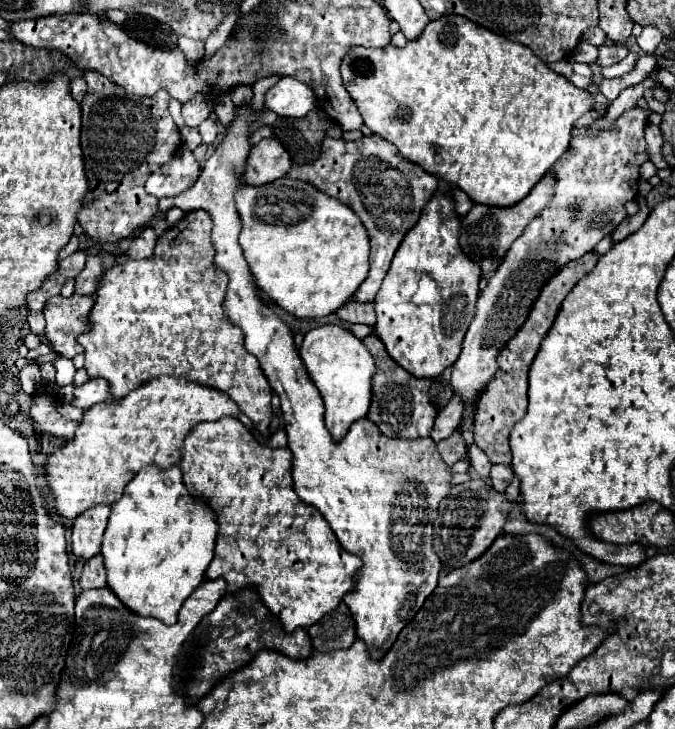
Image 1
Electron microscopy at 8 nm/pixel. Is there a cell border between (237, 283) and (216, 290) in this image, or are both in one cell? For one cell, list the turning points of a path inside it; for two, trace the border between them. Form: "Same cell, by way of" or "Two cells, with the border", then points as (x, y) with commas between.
Two cells, with the border (214, 250), (215, 257), (213, 262), (215, 268), (219, 269), (219, 272), (224, 272), (228, 280), (223, 308), (230, 323), (236, 326)

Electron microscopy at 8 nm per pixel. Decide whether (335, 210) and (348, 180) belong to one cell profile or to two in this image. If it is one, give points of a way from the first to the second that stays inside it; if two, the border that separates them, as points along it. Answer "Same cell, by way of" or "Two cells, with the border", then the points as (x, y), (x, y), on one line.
Two cells, with the border (291, 177), (292, 179), (312, 182), (324, 193), (329, 193), (332, 197), (349, 205), (368, 230), (371, 252)

